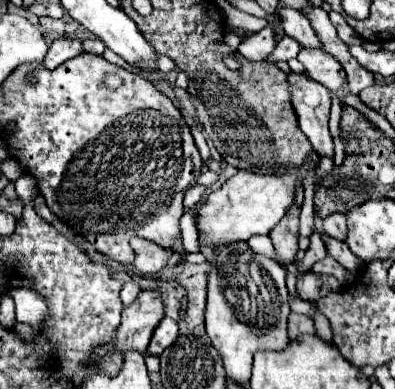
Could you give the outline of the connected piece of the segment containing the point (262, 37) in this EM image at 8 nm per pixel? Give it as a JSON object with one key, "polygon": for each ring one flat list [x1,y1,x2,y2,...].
{"polygon":[[266,27,258,33,246,35,238,47,238,53,242,53,250,61,262,61,264,57,268,57,268,53,272,53,274,47,276,47,276,37,272,29]]}

